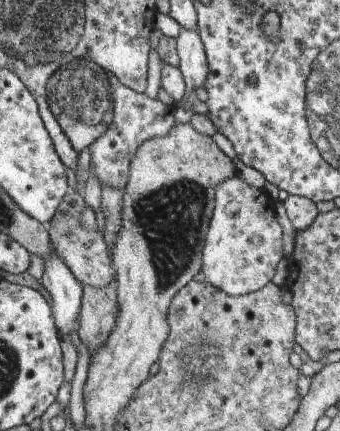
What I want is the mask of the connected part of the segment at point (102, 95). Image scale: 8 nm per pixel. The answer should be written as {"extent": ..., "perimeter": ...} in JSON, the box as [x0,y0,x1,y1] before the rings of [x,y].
{"extent":[48,59,115,153],"perimeter":[[[77,59],[54,72],[53,79],[48,83],[49,108],[78,153],[88,149],[111,128],[112,110],[115,109],[108,76],[104,69],[89,59]]]}

